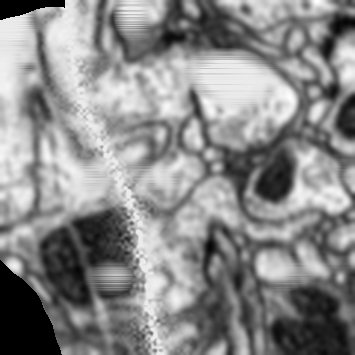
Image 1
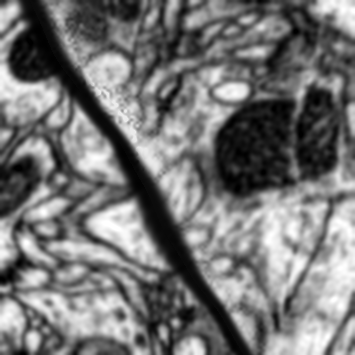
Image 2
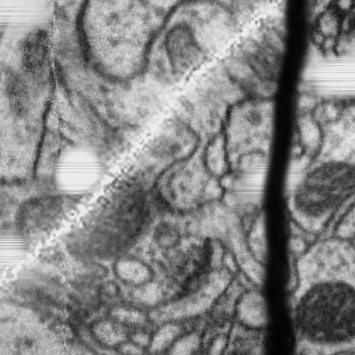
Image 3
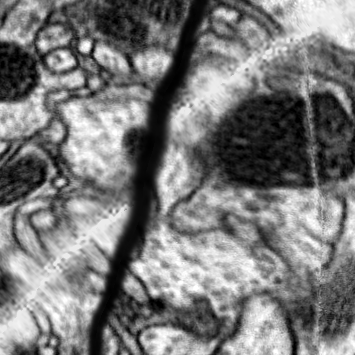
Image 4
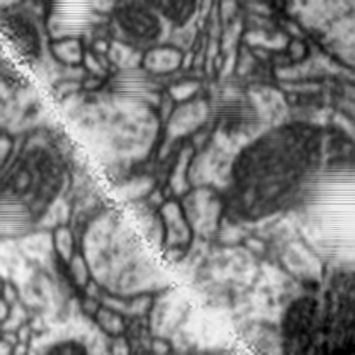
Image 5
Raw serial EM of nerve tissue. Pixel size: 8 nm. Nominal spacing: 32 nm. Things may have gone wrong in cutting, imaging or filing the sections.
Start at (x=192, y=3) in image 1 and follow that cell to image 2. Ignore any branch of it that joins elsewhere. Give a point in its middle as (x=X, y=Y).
(x=163, y=331)

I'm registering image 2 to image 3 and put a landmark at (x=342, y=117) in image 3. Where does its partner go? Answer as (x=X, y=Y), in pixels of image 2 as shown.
(x=1, y=259)

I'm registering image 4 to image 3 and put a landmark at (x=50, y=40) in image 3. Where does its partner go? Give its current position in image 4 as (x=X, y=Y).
(x=321, y=324)

